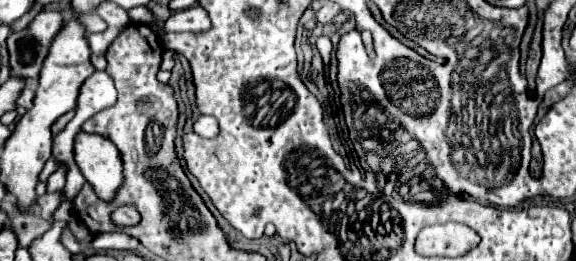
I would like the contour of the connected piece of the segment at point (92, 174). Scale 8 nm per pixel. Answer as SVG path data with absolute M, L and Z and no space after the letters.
M79 130L75 136L75 160L97 196L107 202L113 200L123 180L117 146L111 140L105 140L105 136Z

